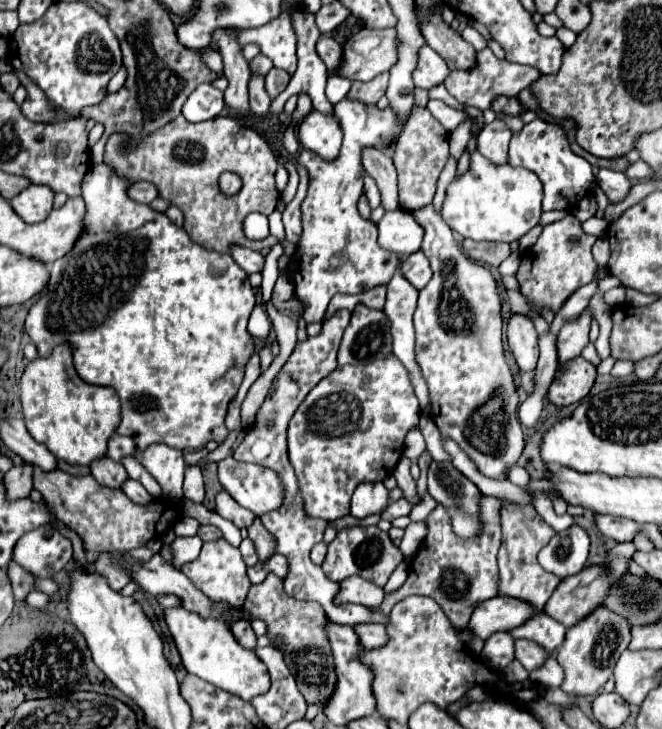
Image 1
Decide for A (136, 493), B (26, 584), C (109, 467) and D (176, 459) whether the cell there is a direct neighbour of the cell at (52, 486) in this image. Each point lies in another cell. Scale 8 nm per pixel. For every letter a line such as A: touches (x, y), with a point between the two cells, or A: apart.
A: touches (133, 500)
B: apart
C: touches (103, 485)
D: touches (168, 499)

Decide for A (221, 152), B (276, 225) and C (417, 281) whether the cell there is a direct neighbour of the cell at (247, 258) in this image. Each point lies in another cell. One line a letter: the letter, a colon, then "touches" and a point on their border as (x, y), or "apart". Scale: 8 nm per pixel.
A: touches (244, 247)
B: apart
C: apart

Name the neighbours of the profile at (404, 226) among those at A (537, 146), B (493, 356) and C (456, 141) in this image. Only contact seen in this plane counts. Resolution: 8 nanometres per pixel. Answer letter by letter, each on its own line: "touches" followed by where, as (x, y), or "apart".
A: apart
B: touches (420, 228)
C: apart

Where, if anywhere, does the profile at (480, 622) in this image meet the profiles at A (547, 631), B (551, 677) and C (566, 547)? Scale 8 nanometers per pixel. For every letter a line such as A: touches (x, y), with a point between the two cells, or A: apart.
A: touches (523, 623)
B: apart
C: apart

